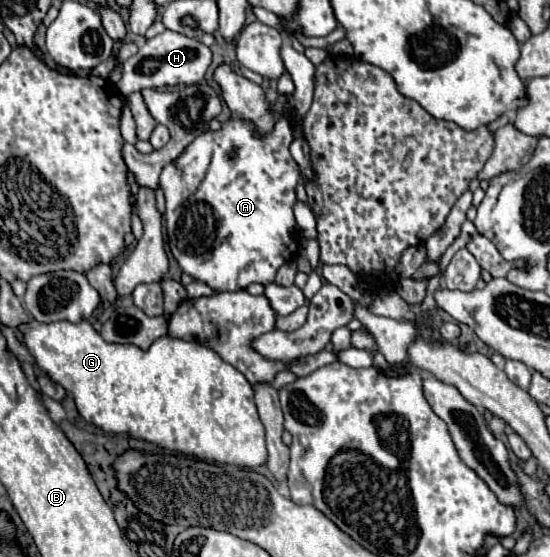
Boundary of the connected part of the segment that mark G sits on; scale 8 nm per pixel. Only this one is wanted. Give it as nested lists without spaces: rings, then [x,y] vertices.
[[[29,318],[29,322],[17,326],[17,332],[23,334],[23,344],[35,358],[37,366],[71,392],[79,414],[101,430],[129,432],[131,436],[153,442],[161,448],[193,454],[201,460],[235,464],[239,468],[255,468],[267,462],[265,428],[257,416],[253,388],[247,378],[235,366],[223,362],[215,350],[171,336],[157,338],[149,350],[141,350],[133,344],[113,344],[105,342],[89,320],[79,324],[43,324]]]

